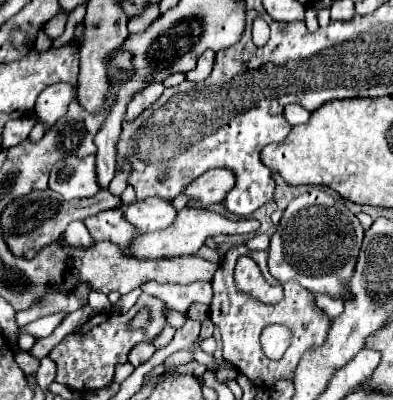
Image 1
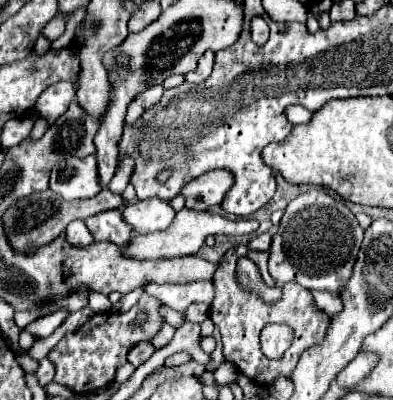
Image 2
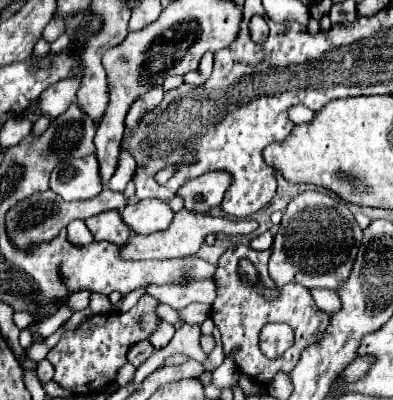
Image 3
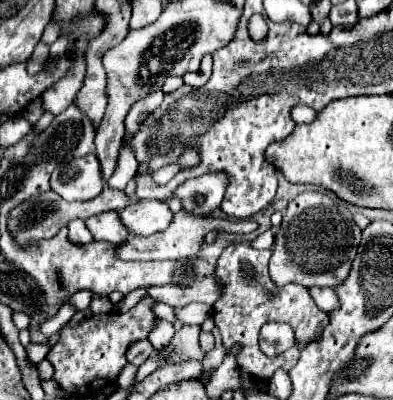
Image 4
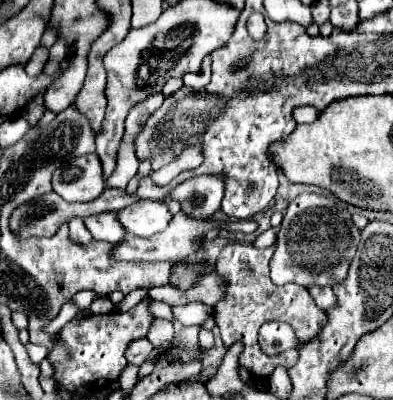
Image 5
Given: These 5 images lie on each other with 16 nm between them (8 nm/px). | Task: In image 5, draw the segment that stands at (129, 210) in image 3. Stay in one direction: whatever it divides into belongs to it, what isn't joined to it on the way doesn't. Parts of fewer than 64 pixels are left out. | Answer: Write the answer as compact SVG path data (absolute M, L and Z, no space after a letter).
M138 200L128 208L120 210L118 220L128 234L152 236L156 232L162 232L168 226L172 214L168 206L160 200Z

